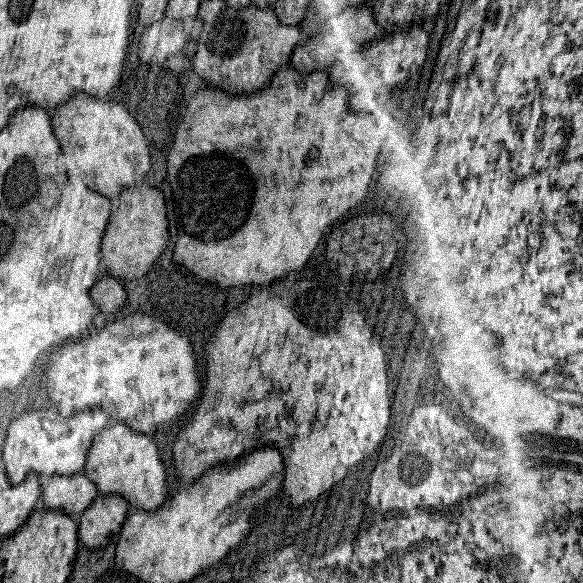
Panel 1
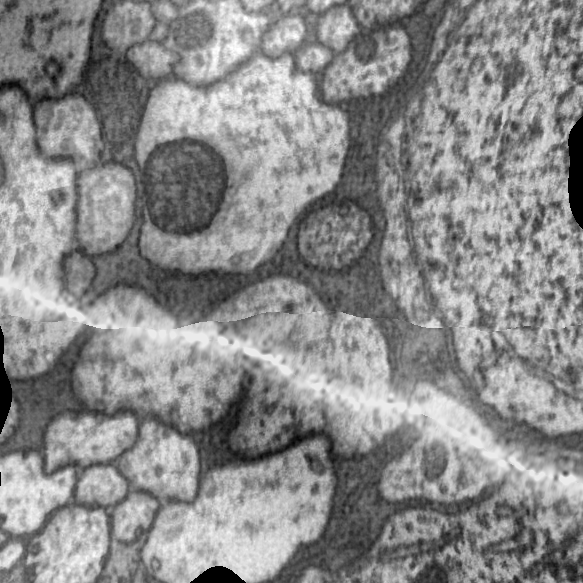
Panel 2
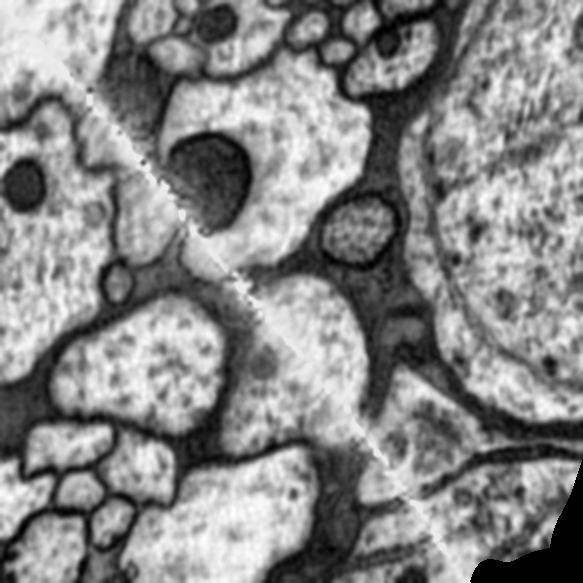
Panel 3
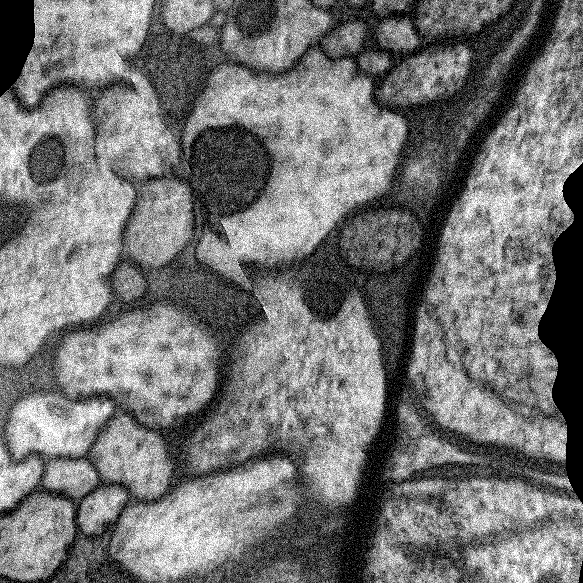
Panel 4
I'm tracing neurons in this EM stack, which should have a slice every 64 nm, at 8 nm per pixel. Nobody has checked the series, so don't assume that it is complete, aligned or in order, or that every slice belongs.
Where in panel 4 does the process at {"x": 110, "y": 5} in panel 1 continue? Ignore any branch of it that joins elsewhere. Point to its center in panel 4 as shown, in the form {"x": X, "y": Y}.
{"x": 98, "y": 2}

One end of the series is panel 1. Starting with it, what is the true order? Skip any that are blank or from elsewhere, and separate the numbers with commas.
1, 4, 2, 3

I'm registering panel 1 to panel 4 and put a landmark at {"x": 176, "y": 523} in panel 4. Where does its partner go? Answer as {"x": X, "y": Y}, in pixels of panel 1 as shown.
{"x": 182, "y": 528}

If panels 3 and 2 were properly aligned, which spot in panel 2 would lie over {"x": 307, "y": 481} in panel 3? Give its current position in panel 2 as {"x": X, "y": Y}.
{"x": 330, "y": 475}

